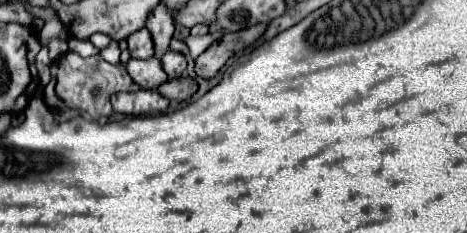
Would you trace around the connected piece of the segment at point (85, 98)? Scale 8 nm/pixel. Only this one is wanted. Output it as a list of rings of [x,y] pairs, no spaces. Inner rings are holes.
[[[67,52],[63,58],[57,60],[55,70],[57,70],[57,74],[55,74],[55,78],[57,78],[55,92],[57,92],[57,96],[63,102],[99,102],[99,106],[103,106],[103,112],[101,114],[105,114],[105,116],[109,116],[113,112],[111,110],[111,104],[109,104],[109,96],[111,94],[121,92],[121,90],[125,90],[125,92],[139,90],[139,86],[127,74],[127,68],[125,68],[123,62],[109,64],[99,54],[97,56],[91,56],[91,58],[81,58],[75,52]],[[95,88],[99,90],[97,94],[93,94]]]

